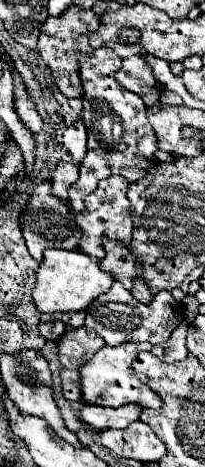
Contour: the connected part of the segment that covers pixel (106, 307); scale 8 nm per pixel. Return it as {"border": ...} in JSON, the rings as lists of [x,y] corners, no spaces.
{"border":[[[113,283],[111,289],[107,293],[103,293],[101,297],[97,297],[89,307],[87,307],[87,319],[85,319],[85,327],[97,331],[107,345],[121,345],[127,341],[133,343],[165,343],[171,335],[171,331],[183,321],[183,305],[179,301],[175,301],[175,297],[171,295],[171,291],[159,291],[149,305],[137,301],[121,283]]]}

